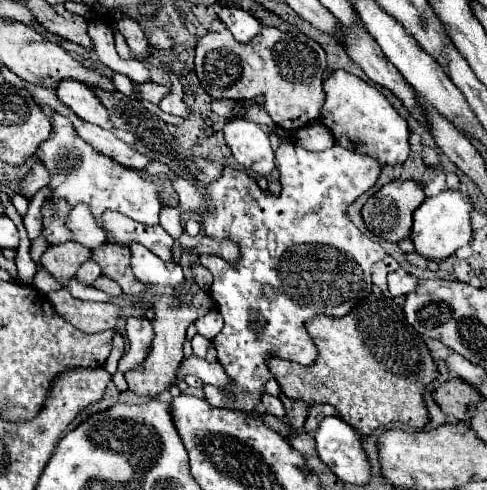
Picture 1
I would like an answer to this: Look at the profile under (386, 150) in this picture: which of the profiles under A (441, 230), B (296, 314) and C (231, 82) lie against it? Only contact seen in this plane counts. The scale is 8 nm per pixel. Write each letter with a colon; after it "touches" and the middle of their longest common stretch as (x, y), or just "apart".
A: apart
B: touches (359, 153)
C: touches (324, 96)

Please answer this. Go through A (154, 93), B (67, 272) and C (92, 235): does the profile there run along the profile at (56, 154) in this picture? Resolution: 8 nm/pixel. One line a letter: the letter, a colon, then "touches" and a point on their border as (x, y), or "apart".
A: apart
B: touches (62, 243)
C: touches (92, 214)

